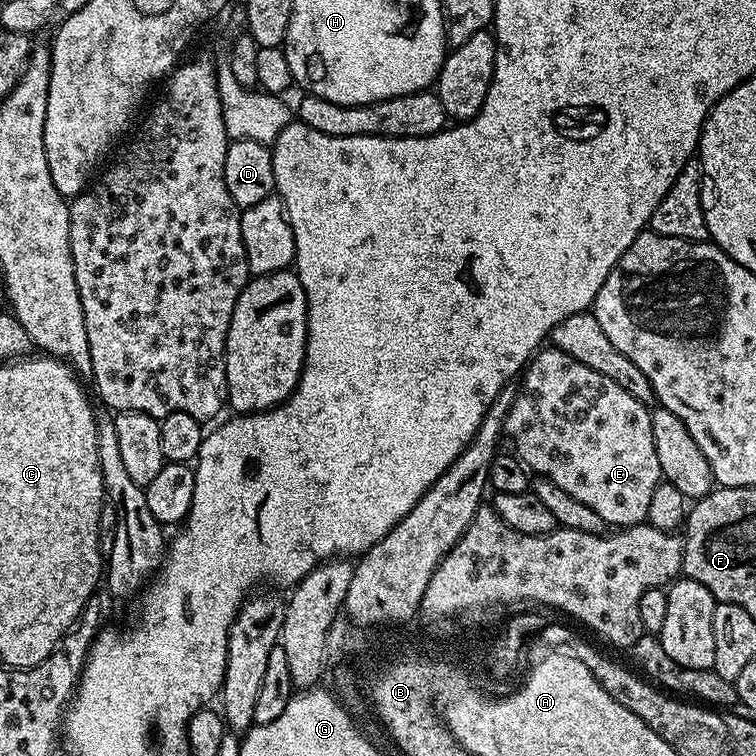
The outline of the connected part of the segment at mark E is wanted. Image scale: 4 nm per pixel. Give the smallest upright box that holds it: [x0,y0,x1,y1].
[504,346,662,530]

